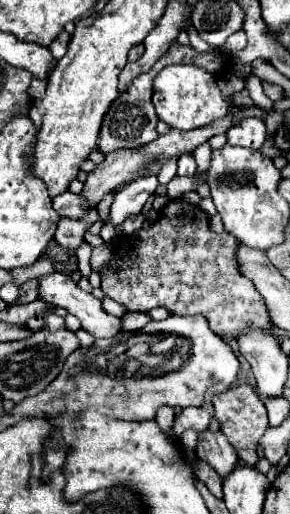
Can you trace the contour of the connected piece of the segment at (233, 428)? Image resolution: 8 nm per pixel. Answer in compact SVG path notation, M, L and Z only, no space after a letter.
M240 385L240 387L230 387L228 391L214 395L212 397L214 403L214 417L220 423L220 431L228 437L228 441L232 443L232 447L236 449L240 461L248 463L248 465L256 465L258 463L258 441L264 435L264 431L268 429L268 415L266 415L266 407L260 401L258 393L250 387L250 385Z

